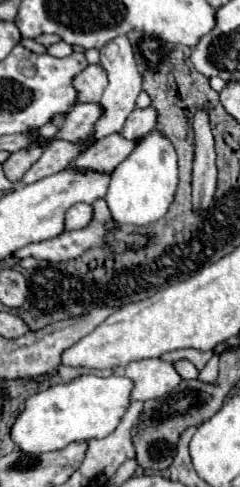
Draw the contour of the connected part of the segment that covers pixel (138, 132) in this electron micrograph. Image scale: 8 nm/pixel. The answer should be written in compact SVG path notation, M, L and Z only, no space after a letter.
M152 106L134 110L122 128L122 136L128 140L138 140L138 138L146 136L148 132L152 132L156 128L156 118L158 118L158 114Z

